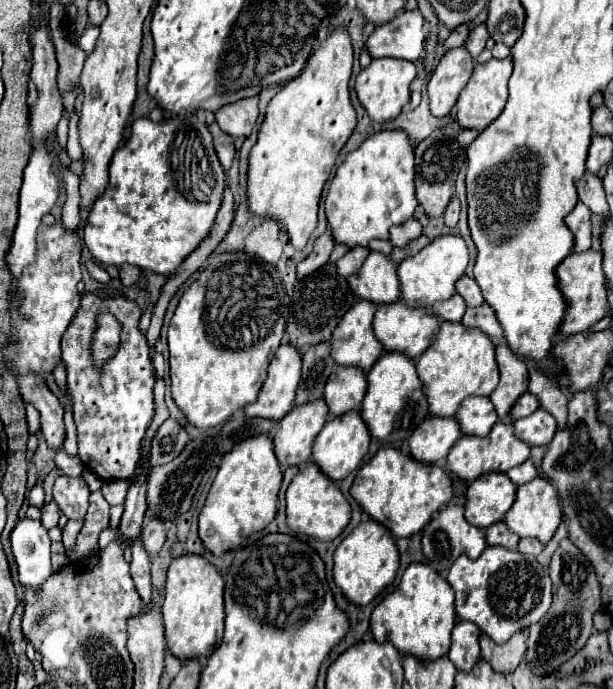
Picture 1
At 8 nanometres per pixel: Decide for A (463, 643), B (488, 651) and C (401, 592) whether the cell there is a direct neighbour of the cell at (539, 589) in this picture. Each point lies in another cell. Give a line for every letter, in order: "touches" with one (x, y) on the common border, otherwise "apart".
A: touches (471, 623)
B: touches (504, 641)
C: touches (454, 595)

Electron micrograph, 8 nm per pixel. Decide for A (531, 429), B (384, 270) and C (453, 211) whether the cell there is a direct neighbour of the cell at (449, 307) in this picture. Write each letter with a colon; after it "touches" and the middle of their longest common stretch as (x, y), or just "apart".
A: apart
B: apart
C: apart

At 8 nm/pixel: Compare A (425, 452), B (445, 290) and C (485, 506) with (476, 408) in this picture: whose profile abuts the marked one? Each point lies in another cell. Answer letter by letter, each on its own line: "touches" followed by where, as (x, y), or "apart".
A: touches (458, 424)
B: apart
C: apart

